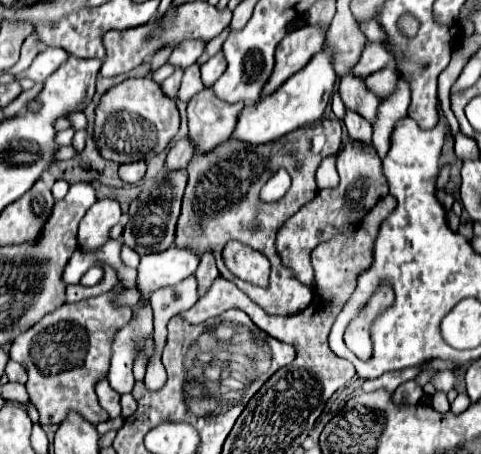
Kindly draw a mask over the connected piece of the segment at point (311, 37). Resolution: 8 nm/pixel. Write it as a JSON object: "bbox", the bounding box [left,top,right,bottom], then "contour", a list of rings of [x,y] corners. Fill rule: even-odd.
{"bbox":[263,25,325,97],"contour":[[[305,25],[297,31],[287,33],[275,49],[275,71],[271,73],[271,79],[267,79],[267,87],[263,87],[263,97],[277,91],[285,79],[303,69],[311,55],[321,51],[323,43],[325,37],[317,25]]]}

